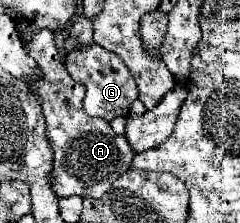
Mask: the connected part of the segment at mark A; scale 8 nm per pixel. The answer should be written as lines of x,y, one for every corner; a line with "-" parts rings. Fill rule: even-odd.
39,29
27,43
25,53
37,63
41,69
41,77
37,81
23,79
33,93
37,93
43,115
47,121
47,139
53,149
53,171
51,171
51,185
55,195
67,197
67,195
93,195
101,197
103,193
109,191
111,183
121,177
123,173
129,171
133,151
127,143
125,137
117,135
109,121
101,117
89,117
83,109
83,95
85,95
85,85
73,81
69,77
69,71
65,69
65,61
59,55
55,41
53,41
53,31
49,29

